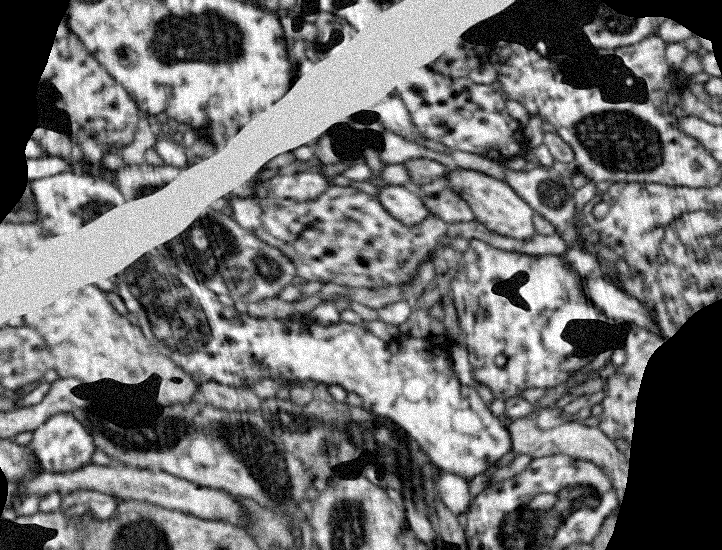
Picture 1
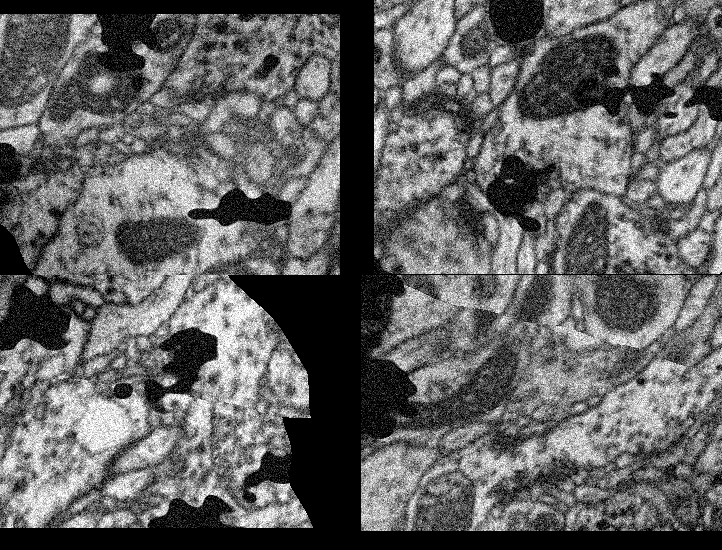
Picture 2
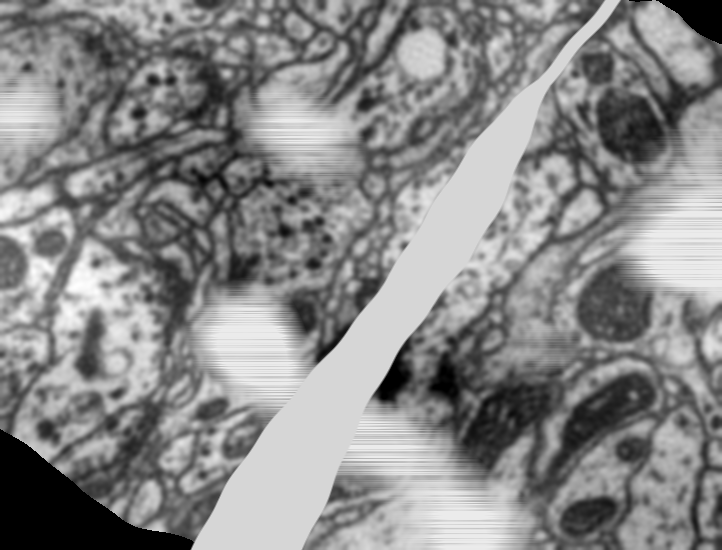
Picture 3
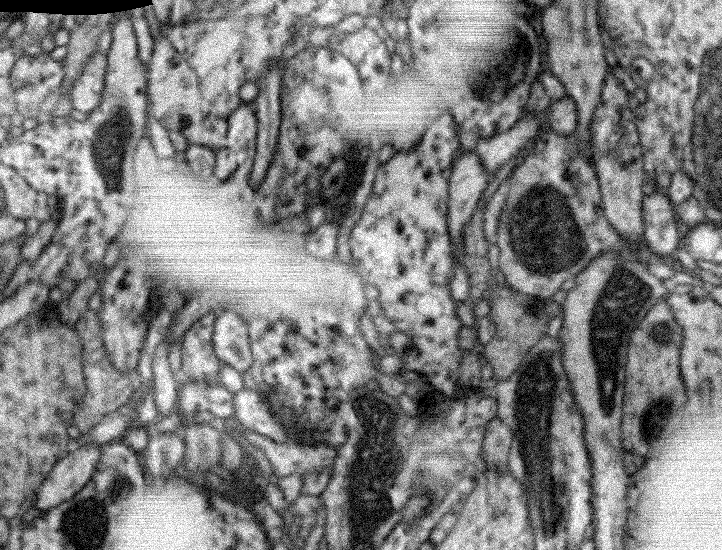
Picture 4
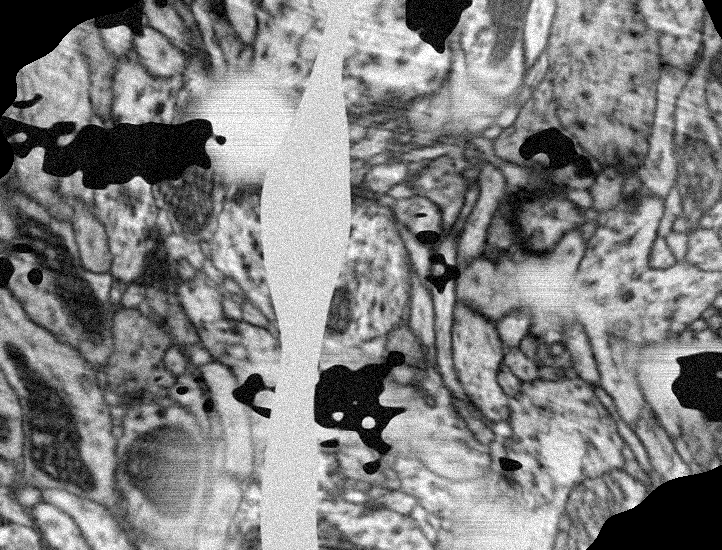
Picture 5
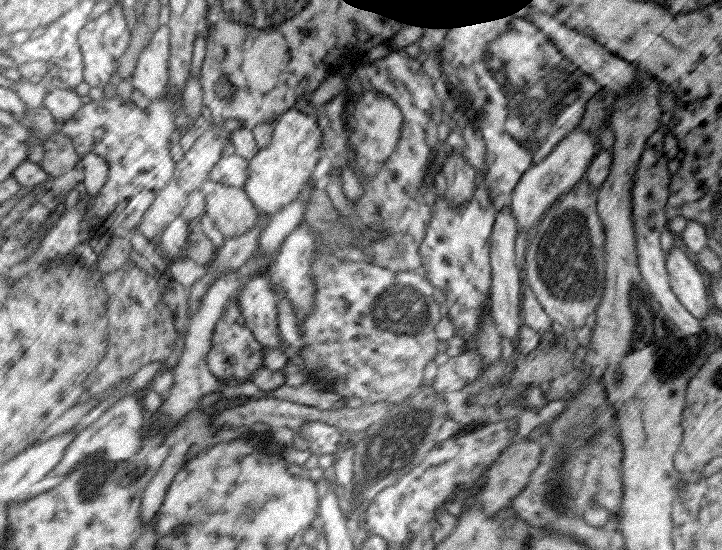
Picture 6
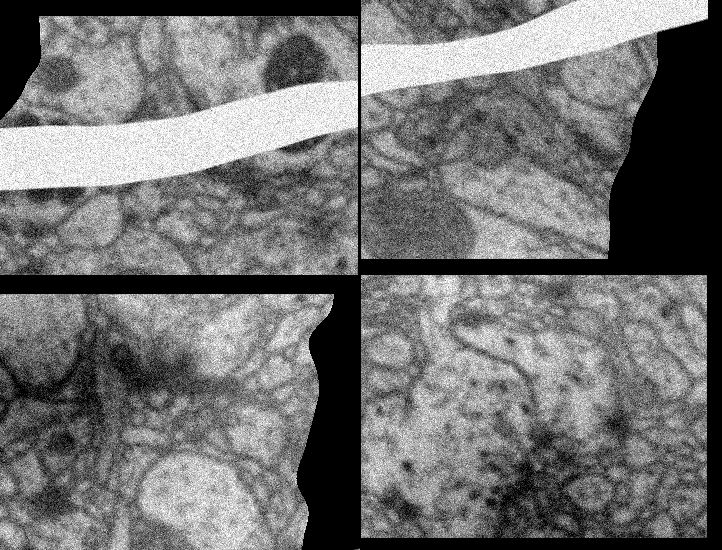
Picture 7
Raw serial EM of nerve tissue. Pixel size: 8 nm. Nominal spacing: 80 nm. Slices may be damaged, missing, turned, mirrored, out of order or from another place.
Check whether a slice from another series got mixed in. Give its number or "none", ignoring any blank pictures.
7

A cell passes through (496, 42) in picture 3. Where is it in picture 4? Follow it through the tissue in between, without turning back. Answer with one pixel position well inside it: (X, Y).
(371, 56)

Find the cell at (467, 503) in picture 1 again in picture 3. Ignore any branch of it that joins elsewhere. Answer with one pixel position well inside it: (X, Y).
(587, 206)

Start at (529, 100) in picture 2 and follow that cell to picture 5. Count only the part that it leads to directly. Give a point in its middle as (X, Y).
(629, 309)

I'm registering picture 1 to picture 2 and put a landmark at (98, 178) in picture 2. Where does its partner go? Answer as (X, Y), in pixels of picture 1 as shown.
(149, 108)

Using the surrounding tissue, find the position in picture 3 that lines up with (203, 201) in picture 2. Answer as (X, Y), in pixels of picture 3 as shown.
(130, 283)

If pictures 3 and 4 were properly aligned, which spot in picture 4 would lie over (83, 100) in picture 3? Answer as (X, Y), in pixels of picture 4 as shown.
(69, 366)

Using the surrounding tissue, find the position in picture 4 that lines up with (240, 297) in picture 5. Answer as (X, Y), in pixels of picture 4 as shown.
(386, 342)

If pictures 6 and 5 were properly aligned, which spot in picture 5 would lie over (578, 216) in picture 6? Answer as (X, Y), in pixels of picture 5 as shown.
(174, 514)

